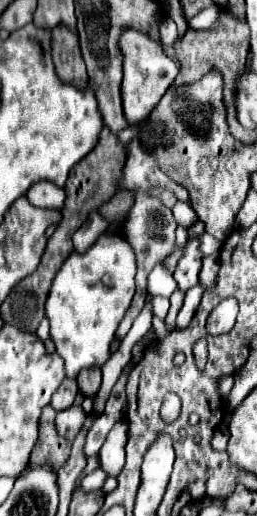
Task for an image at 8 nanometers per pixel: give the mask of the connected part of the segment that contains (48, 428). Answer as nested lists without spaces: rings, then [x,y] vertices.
[[[45,406],[45,410],[41,412],[39,440],[37,440],[37,446],[33,448],[33,454],[29,458],[29,464],[25,466],[27,470],[29,470],[29,466],[39,466],[41,462],[49,462],[55,472],[61,466],[65,466],[65,458],[69,458],[71,442],[67,442],[65,438],[57,436],[57,430],[55,430],[55,414],[57,412],[51,406]]]

